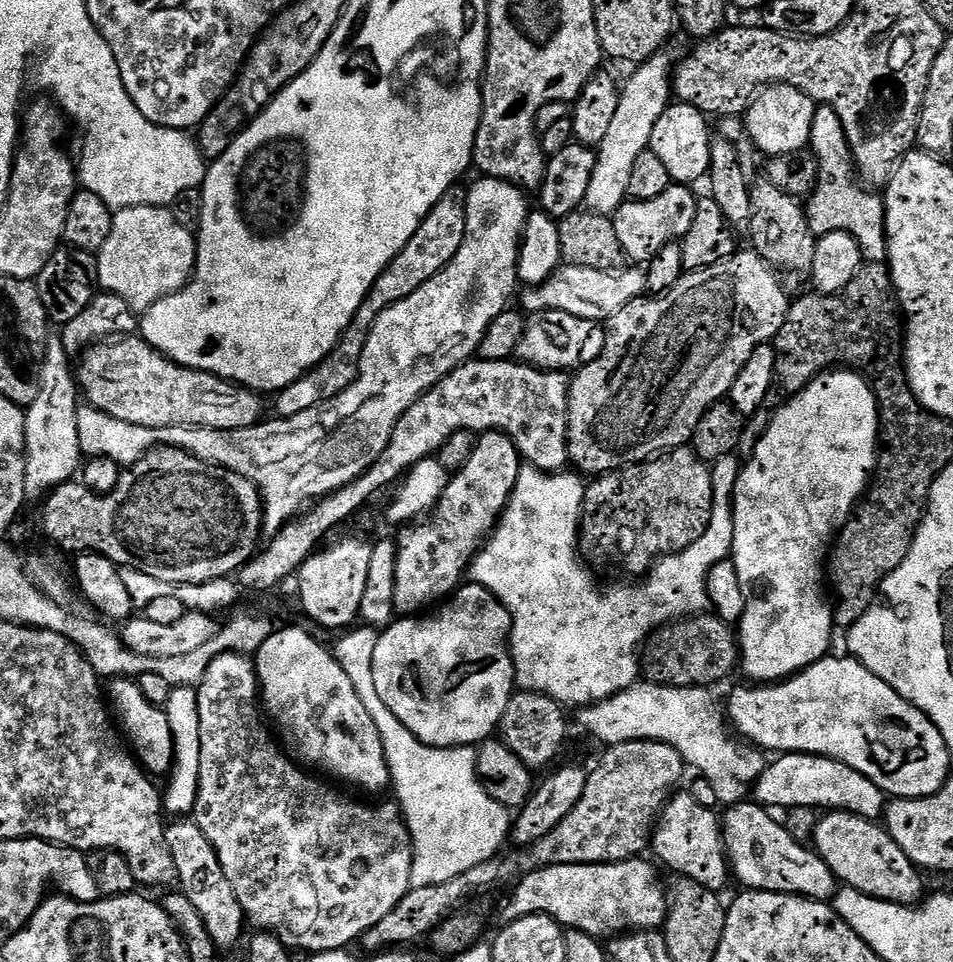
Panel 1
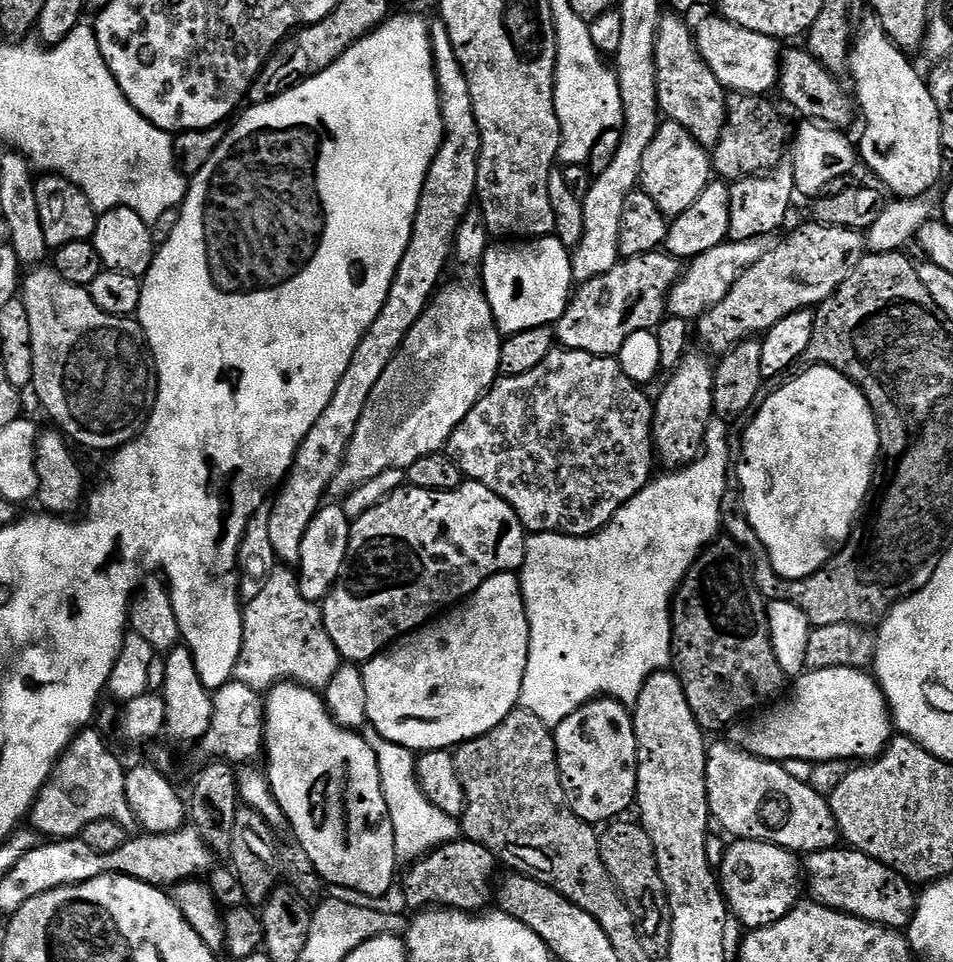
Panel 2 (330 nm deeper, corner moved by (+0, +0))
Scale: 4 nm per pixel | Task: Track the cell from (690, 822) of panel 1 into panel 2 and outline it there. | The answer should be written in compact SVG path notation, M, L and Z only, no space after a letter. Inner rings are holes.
M741 840L728 844L722 866L718 870L720 890L728 901L728 910L733 917L736 916L745 924L745 929L765 928L778 922L791 908L796 907L802 888L802 868L796 865L797 857L787 848L780 848L777 844L767 844L757 840Z

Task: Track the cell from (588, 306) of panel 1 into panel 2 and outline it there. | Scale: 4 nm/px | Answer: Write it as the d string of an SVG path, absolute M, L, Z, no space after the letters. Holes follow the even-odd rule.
M764 240L725 242L714 246L714 250L706 250L706 254L695 257L672 287L672 293L668 295L667 315L677 316L689 322L699 321L705 312L718 306L718 302L722 302L726 294L730 294L736 279L744 273L744 269L754 266L754 262L762 258L764 251L766 251Z

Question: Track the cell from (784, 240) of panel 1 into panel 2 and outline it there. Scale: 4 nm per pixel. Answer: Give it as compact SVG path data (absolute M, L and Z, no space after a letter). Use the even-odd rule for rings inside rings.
M745 92L729 95L728 121L710 156L710 163L719 179L731 182L747 176L763 176L785 159L790 132L784 129L779 110L768 99L767 95L755 96Z

